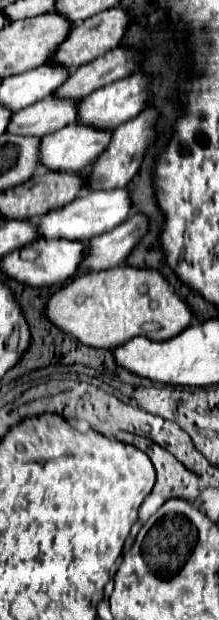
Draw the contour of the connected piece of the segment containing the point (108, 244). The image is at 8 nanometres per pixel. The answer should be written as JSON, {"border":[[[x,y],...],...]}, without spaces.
{"border":[[[142,214],[130,216],[112,232],[94,236],[86,242],[86,256],[82,258],[82,270],[106,270],[122,264],[136,242],[146,234],[148,218]]]}

